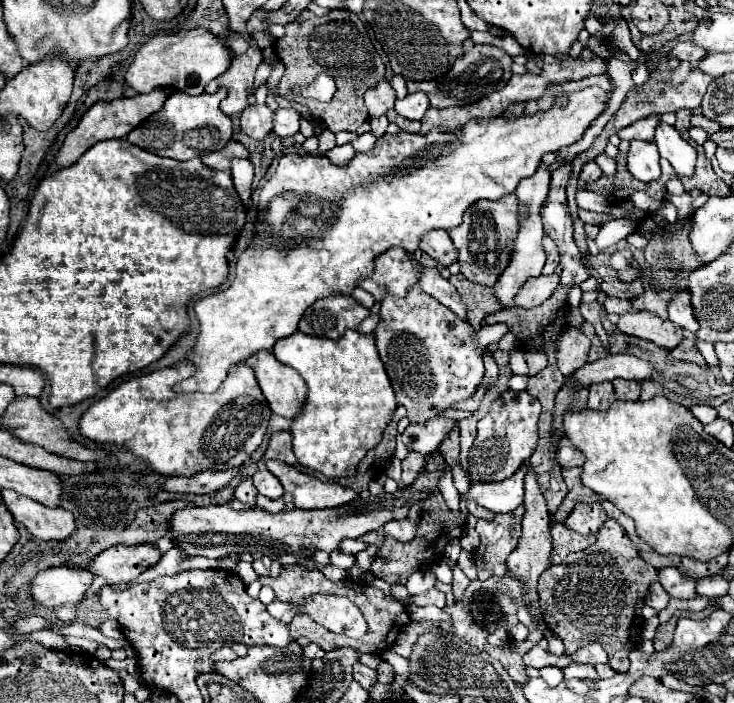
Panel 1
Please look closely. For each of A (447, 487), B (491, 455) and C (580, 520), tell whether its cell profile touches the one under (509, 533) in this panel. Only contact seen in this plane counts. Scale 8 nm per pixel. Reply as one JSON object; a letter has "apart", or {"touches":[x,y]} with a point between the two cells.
{"A":"apart","B":"apart","C":"apart"}

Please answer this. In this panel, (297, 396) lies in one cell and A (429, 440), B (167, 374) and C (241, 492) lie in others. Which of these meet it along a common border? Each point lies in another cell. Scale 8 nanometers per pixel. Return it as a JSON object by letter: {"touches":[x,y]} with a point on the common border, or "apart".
{"A":"apart","B":{"touches":[259,386]},"C":"apart"}

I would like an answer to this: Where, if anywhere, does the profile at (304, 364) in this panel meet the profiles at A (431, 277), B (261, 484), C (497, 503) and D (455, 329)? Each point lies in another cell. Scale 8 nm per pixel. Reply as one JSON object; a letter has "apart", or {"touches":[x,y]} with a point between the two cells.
{"A":"apart","B":"apart","C":"apart","D":{"touches":[385,369]}}

